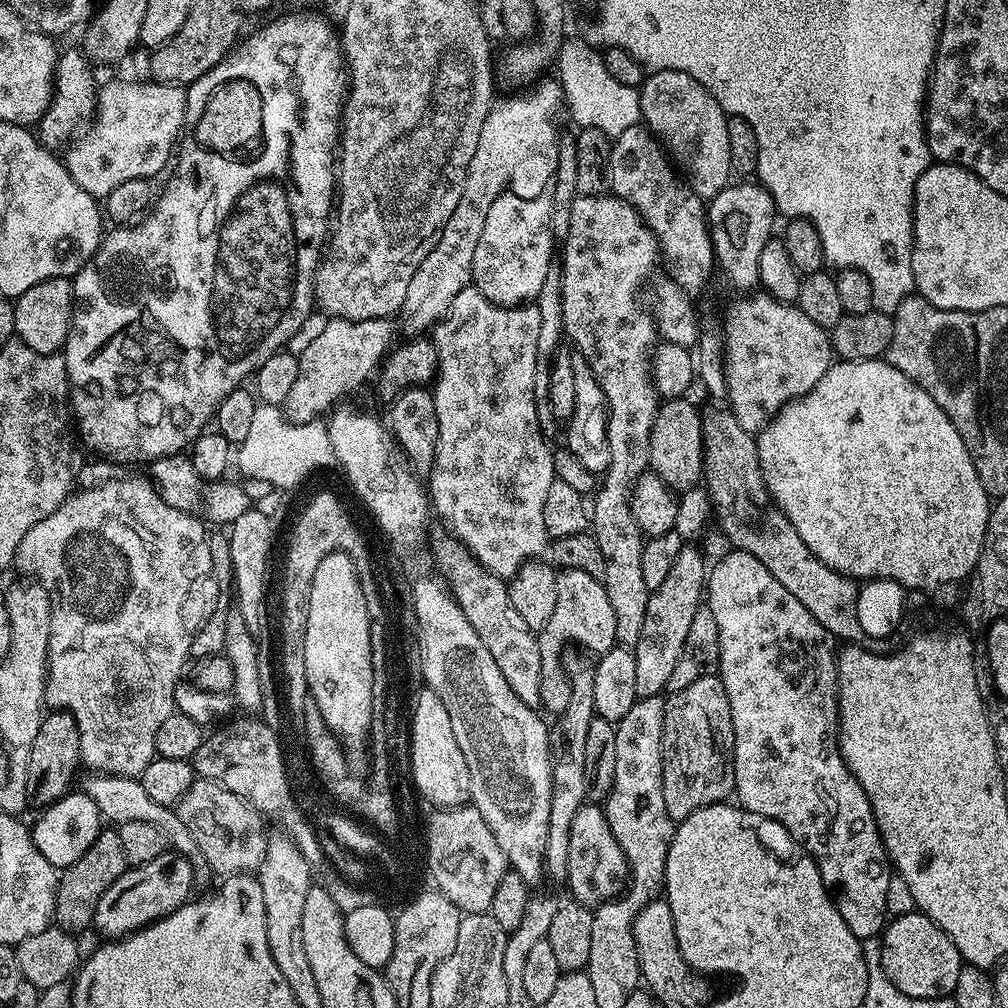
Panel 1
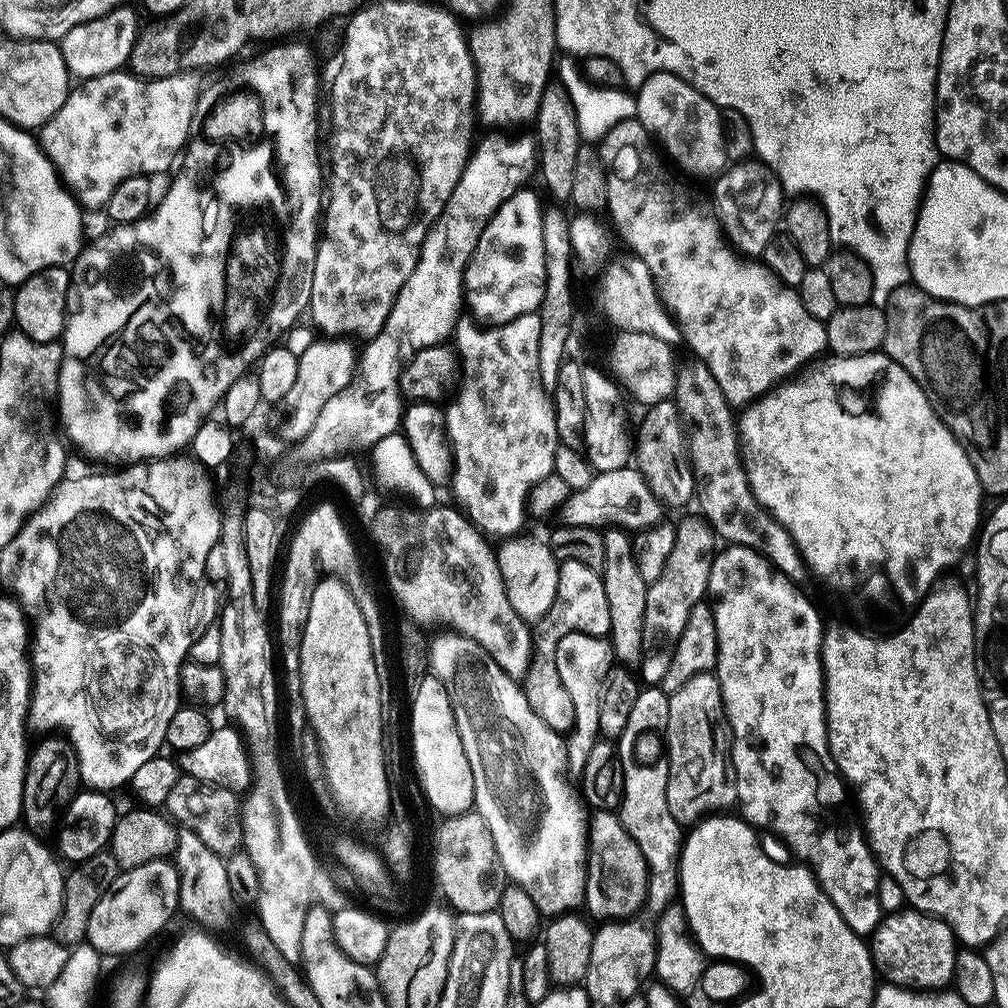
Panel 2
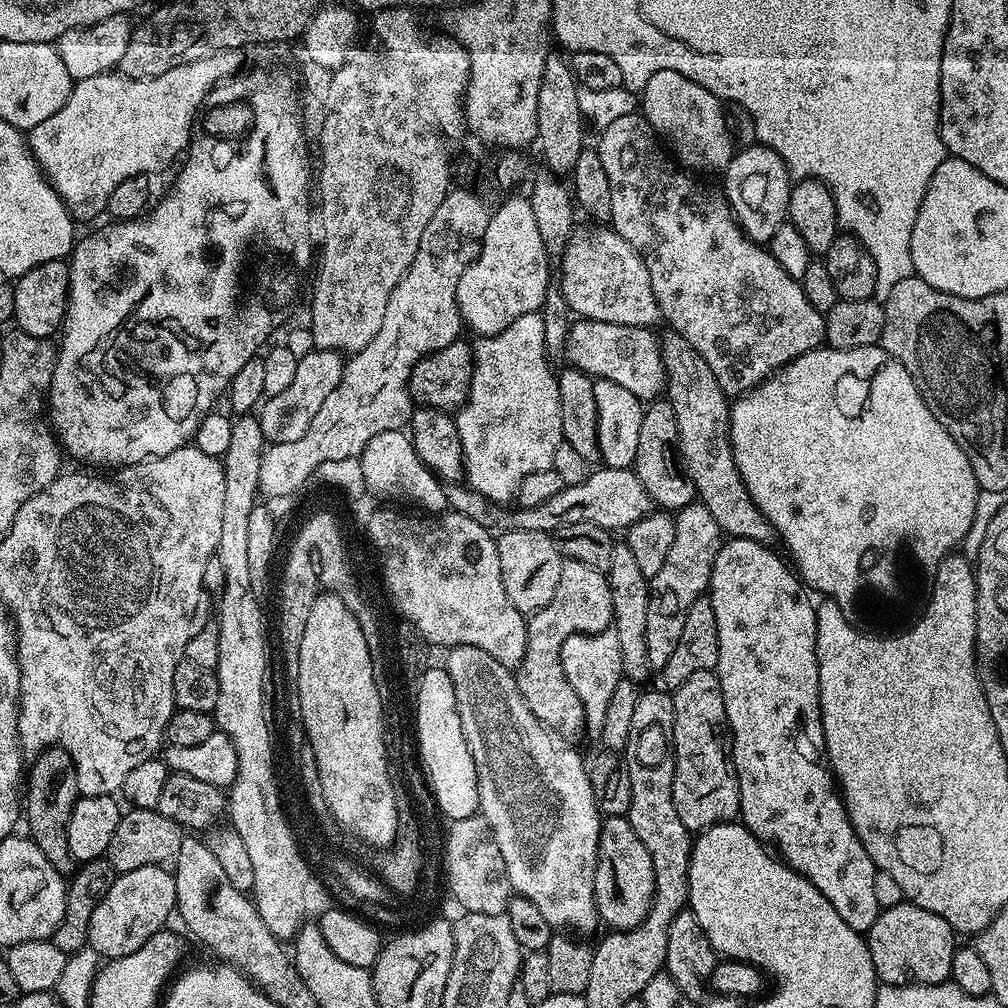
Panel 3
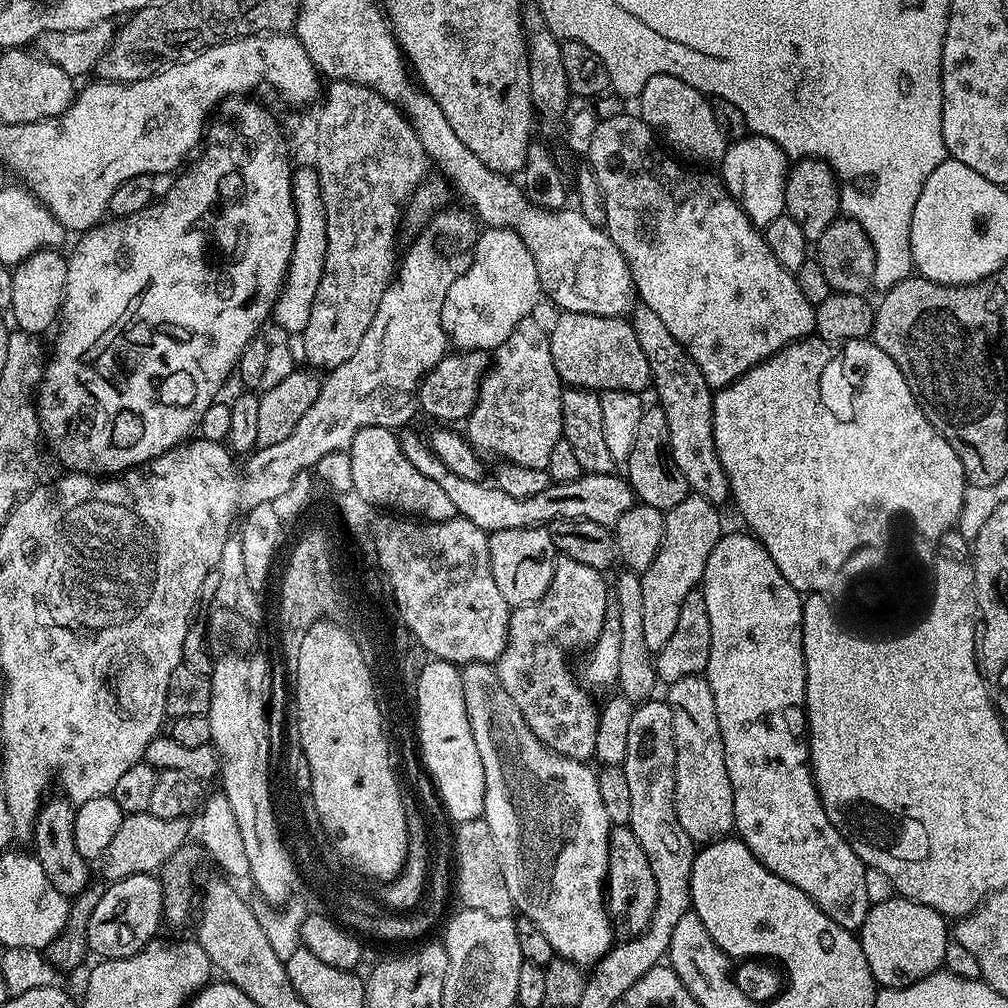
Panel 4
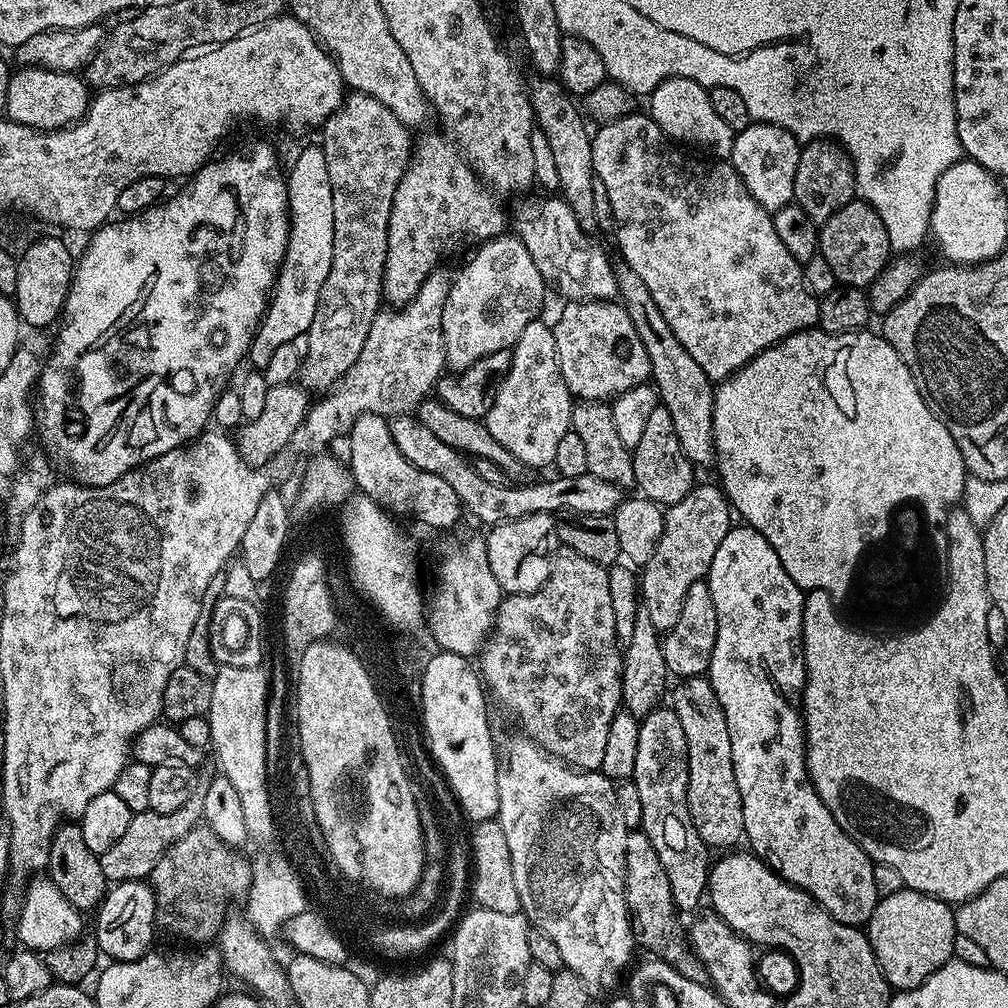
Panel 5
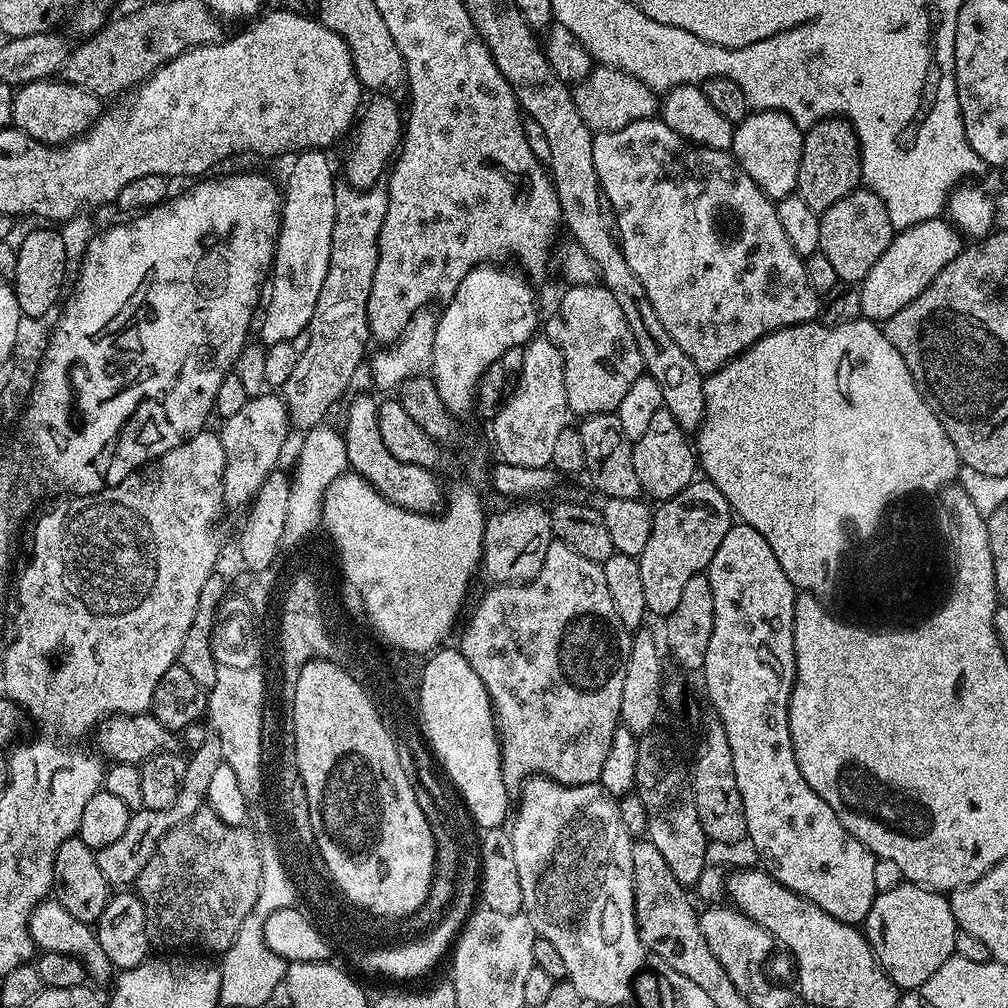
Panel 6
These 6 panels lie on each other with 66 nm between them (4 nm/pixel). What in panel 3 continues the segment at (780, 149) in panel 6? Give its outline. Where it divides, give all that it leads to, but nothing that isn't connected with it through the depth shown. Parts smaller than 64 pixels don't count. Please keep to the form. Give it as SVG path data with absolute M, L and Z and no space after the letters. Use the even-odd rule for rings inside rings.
M757 142L750 148L739 149L727 168L723 169L722 176L722 196L732 209L740 231L756 244L767 245L774 230L778 230L778 226L786 223L788 218L788 199L792 193L792 184L784 161L772 149Z

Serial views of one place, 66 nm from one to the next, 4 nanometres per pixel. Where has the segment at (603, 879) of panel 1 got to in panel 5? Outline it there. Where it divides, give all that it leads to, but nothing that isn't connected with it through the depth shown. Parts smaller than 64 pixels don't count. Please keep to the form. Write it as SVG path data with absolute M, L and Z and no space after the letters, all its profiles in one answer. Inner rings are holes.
M643 830L629 831L626 838L626 854L624 855L624 901L628 904L628 915L632 921L632 935L635 943L645 948L646 953L655 959L665 960L678 974L693 979L694 982L707 985L708 972L696 957L686 928L680 925L676 900L670 890L670 878L666 878L666 870L662 862L658 862L658 854L650 842L648 833Z

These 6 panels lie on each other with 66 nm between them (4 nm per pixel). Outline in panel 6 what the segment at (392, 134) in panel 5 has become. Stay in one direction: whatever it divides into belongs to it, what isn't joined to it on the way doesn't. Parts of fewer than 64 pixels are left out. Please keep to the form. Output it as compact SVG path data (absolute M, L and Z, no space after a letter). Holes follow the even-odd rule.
M347 182L337 183L334 190L336 217L330 250L330 266L326 270L326 282L318 293L318 306L314 306L314 318L308 323L310 346L299 352L298 366L294 366L290 378L282 386L284 405L288 408L288 418L293 429L307 430L325 423L324 415L340 400L340 395L348 388L348 383L356 376L360 363L364 360L364 347L370 344L368 331L368 303L370 286L374 286L374 270L378 266L378 234L386 218L388 194L383 187L368 186L361 190Z

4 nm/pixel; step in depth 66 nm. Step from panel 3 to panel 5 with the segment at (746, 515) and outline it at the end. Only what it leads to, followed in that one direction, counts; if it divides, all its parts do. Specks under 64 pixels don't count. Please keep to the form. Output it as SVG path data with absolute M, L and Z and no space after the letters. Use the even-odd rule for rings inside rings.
M623 262L615 265L616 290L619 303L624 305L626 314L630 314L630 322L634 322L634 330L638 330L638 338L642 338L642 346L646 346L646 354L650 358L654 385L659 403L670 410L670 418L674 421L674 434L678 434L680 455L698 467L704 468L716 459L716 447L712 437L712 415L714 414L714 384L708 379L706 370L690 358L686 346L674 338L674 330L662 318L662 310L658 310L654 298L650 298L650 290L646 290L646 282L630 270Z

